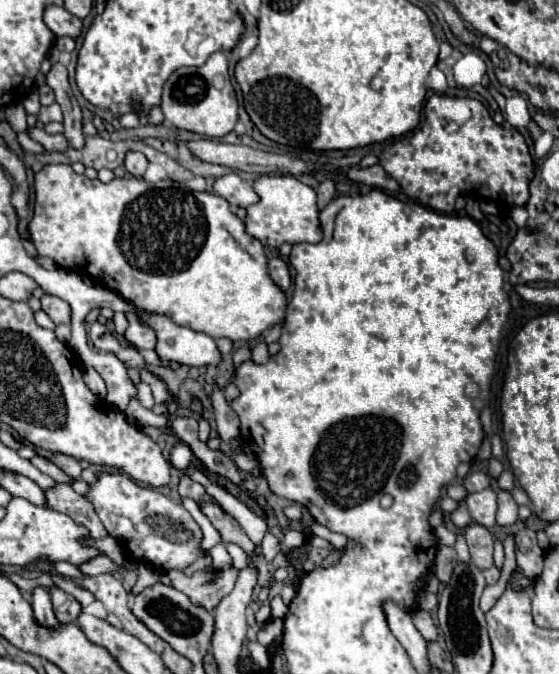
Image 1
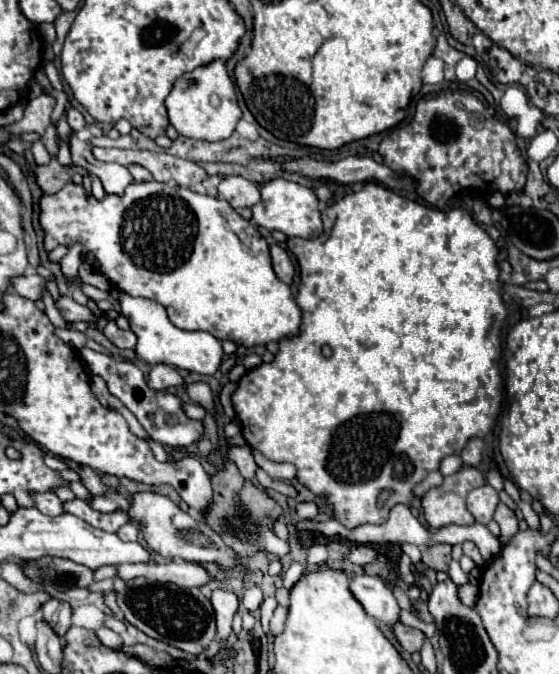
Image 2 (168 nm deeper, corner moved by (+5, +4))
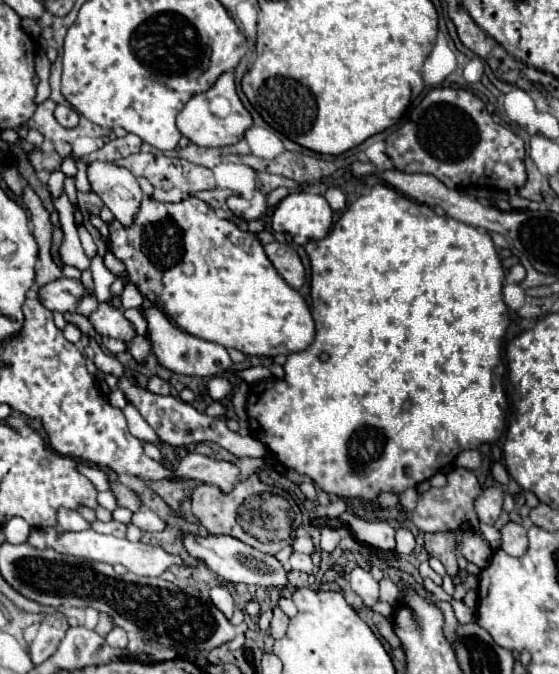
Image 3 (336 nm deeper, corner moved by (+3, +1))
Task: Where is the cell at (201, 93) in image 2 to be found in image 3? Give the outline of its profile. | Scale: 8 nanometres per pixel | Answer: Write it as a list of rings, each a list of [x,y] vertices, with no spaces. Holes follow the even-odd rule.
[[[225,71],[223,75],[219,75],[219,79],[213,83],[213,87],[209,87],[207,91],[191,97],[177,115],[177,129],[181,131],[181,135],[185,135],[191,143],[201,145],[201,147],[235,145],[237,141],[243,139],[243,133],[251,127],[251,123],[253,123],[253,119],[251,119],[249,111],[243,107],[239,95],[237,95],[235,81],[233,81],[233,71]],[[215,97],[225,97],[231,103],[231,113],[227,117],[217,117],[217,115],[211,113],[211,101]]]

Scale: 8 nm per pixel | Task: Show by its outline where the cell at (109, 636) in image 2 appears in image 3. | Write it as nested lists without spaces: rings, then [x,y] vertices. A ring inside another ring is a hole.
[[[114,627],[107,635],[106,641],[110,646],[119,649],[124,649],[128,645],[126,633],[120,627]]]

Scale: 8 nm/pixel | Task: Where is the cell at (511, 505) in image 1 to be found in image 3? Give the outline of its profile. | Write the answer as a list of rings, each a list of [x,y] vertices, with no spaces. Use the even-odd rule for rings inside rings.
[[[509,521],[501,529],[501,549],[513,557],[521,557],[527,551],[527,531],[523,525]]]

